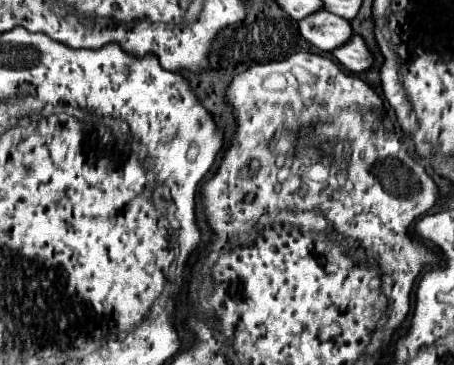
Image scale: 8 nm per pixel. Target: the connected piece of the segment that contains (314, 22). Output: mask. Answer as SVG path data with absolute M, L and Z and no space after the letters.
M319 11L301 19L299 31L309 43L327 53L339 49L339 45L345 45L353 37L351 23L329 11Z

